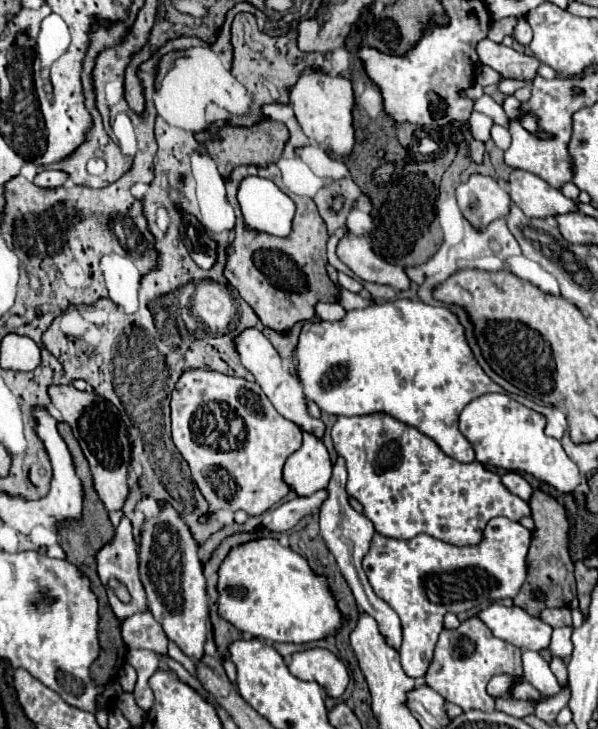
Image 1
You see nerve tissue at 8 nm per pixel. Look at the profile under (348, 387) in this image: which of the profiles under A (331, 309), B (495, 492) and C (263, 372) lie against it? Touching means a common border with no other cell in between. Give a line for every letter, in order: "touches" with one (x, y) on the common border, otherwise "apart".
A: touches (332, 321)
B: touches (412, 427)
C: touches (302, 388)

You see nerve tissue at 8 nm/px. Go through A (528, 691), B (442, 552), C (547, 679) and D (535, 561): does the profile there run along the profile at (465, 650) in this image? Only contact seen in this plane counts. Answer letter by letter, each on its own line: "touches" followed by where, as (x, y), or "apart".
A: touches (515, 686)
B: touches (433, 652)
C: touches (521, 666)
D: apart

